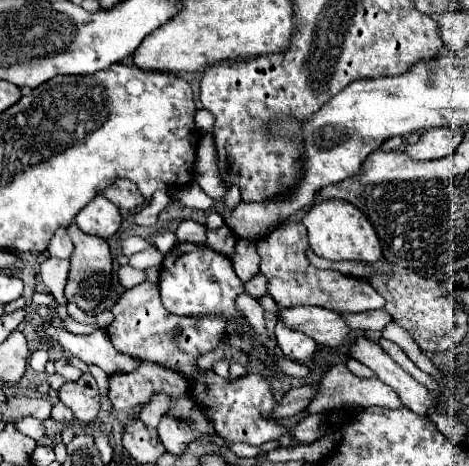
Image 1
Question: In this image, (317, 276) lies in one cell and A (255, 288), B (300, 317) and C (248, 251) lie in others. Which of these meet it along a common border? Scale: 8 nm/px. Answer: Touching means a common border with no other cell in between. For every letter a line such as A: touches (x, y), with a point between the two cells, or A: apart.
A: touches (267, 281)
B: touches (312, 305)
C: touches (260, 257)

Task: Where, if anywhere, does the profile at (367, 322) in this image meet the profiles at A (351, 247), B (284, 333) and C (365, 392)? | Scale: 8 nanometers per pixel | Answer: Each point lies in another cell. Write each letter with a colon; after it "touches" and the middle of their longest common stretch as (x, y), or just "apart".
A: apart
B: apart
C: apart

